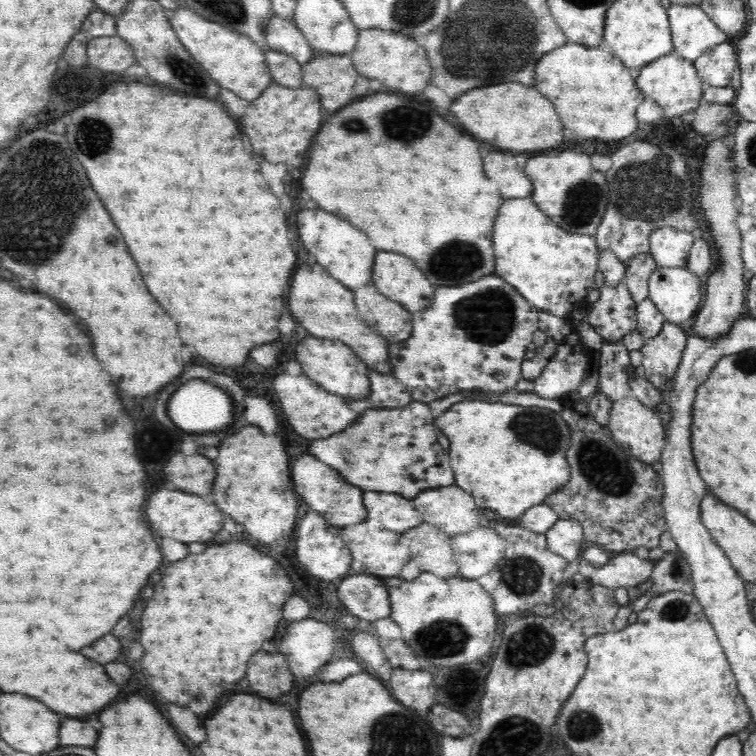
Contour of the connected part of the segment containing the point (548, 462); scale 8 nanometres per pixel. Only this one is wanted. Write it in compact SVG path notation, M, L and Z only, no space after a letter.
M466 399L436 416L434 424L450 440L455 485L469 492L482 510L490 509L502 518L519 518L532 506L544 504L550 491L570 480L566 464L569 428L558 411Z

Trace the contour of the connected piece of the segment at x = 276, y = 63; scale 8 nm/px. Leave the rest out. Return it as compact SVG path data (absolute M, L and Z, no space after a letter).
M268 49L265 50L265 59L274 82L286 87L304 86L301 64L293 56Z

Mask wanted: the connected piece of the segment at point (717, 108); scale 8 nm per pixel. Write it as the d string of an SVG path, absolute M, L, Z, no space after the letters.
M702 102L693 112L692 128L702 135L717 131L720 125L731 121L732 115L734 119L738 118L731 105Z

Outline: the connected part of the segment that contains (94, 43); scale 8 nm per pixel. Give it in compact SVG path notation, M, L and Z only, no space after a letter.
M118 35L91 37L85 51L88 64L106 72L122 72L136 62L131 46Z

